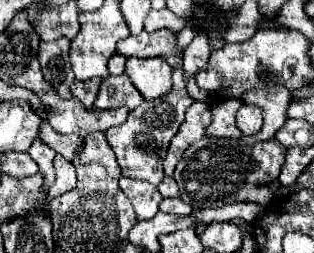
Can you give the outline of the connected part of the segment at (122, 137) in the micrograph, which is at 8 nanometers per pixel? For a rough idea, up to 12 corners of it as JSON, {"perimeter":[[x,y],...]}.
{"perimeter":[[183,67],[159,101],[105,131],[129,179],[159,185],[169,141],[193,99]]}

